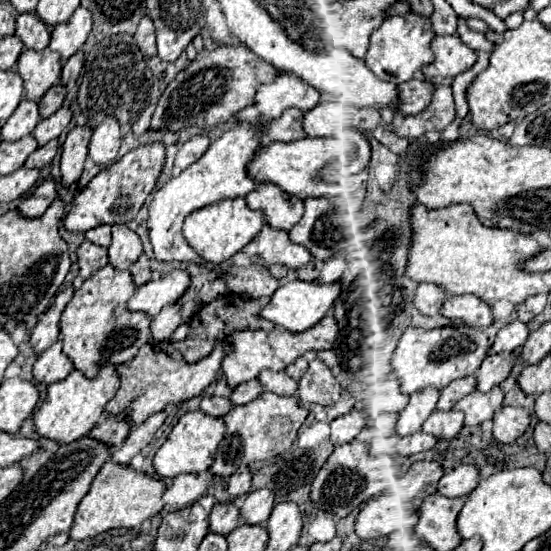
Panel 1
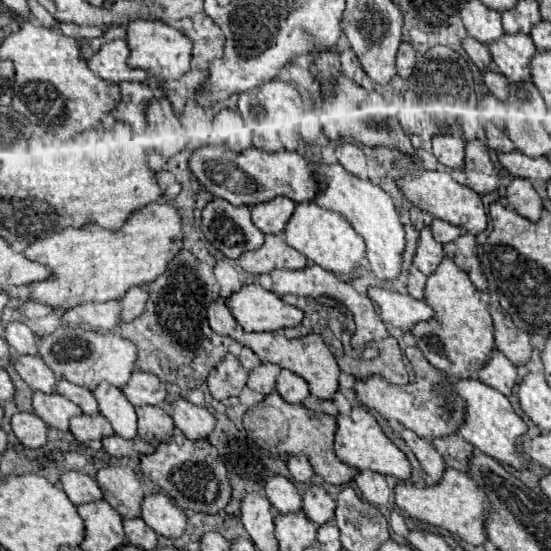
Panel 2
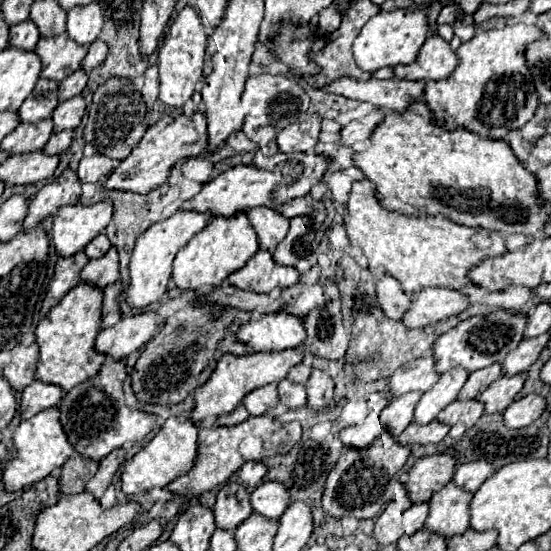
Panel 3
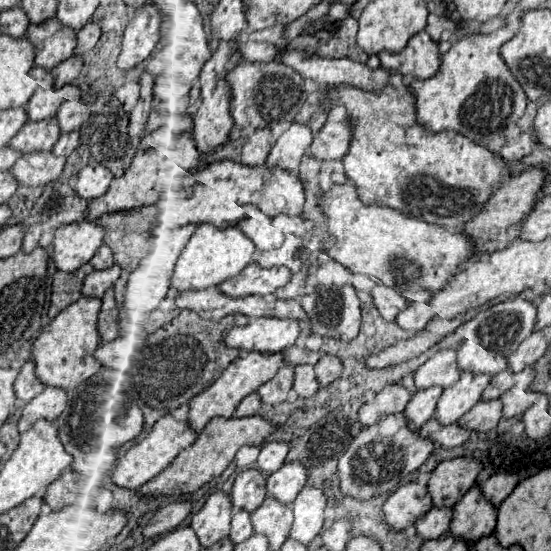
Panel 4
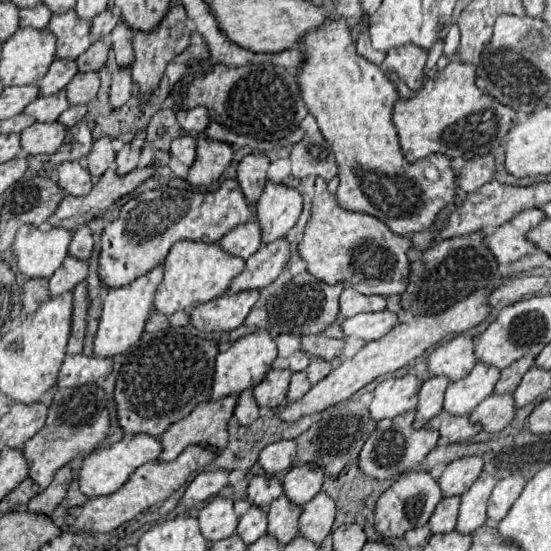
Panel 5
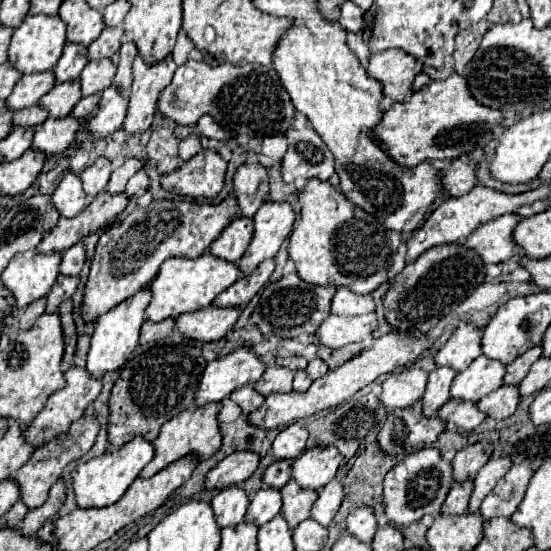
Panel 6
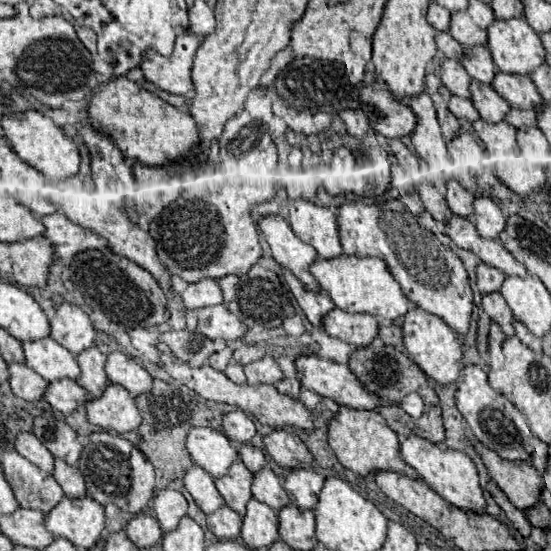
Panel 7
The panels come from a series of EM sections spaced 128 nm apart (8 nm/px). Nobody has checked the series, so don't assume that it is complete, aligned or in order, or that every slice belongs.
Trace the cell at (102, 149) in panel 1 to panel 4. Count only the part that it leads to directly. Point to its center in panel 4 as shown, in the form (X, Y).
(93, 180)

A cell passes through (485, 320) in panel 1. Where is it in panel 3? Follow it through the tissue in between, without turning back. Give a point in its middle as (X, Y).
(430, 307)

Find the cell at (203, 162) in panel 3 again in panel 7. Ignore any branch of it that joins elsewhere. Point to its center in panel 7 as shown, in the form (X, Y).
(355, 121)

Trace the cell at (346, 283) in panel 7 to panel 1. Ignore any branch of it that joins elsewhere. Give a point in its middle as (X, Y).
(216, 232)

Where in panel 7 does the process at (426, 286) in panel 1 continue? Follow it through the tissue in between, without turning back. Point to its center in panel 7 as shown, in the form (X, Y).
(206, 293)

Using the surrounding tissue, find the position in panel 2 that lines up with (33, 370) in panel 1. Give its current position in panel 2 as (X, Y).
(513, 365)

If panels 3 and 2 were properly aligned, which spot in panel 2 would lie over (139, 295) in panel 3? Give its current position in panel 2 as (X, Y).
(403, 288)

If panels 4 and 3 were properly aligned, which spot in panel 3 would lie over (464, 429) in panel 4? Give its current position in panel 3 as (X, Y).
(452, 421)

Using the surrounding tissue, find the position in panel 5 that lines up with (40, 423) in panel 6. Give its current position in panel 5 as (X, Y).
(35, 416)

